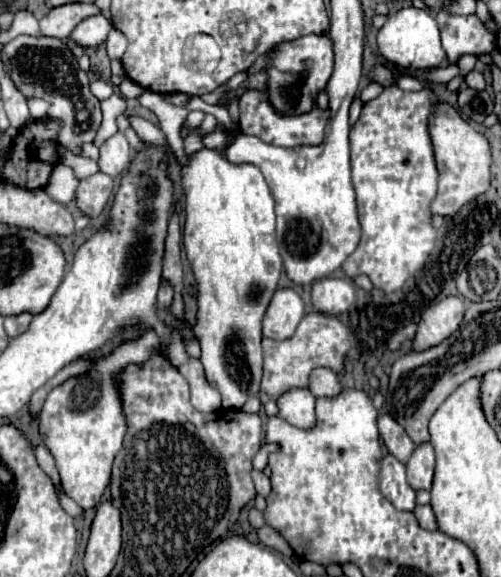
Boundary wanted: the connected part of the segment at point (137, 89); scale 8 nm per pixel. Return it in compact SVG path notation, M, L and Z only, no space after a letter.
M125 79L125 81L119 85L119 93L121 93L125 99L135 99L135 97L139 97L143 91L145 91L145 89L143 89L141 85L137 85L135 81L131 81L131 79Z

